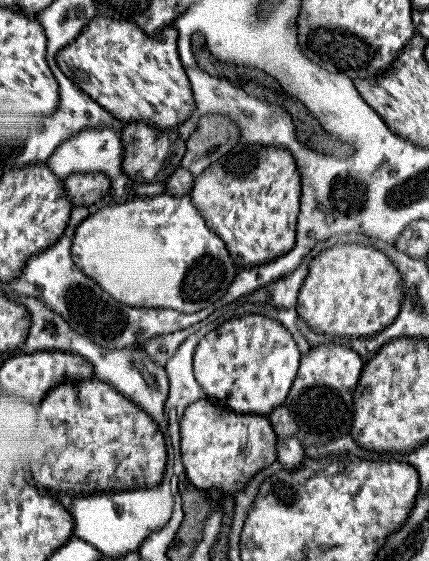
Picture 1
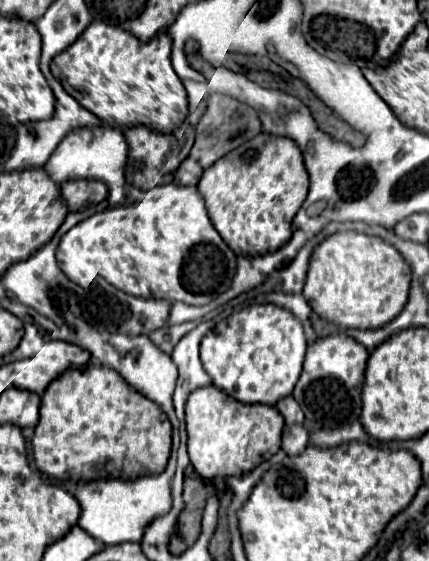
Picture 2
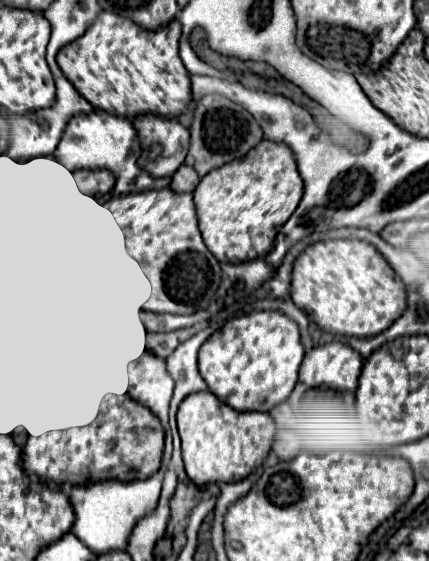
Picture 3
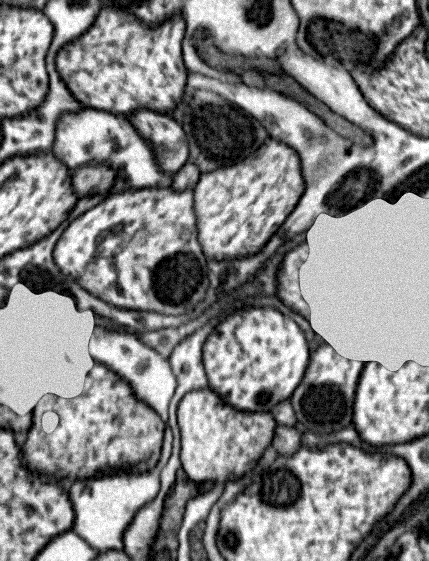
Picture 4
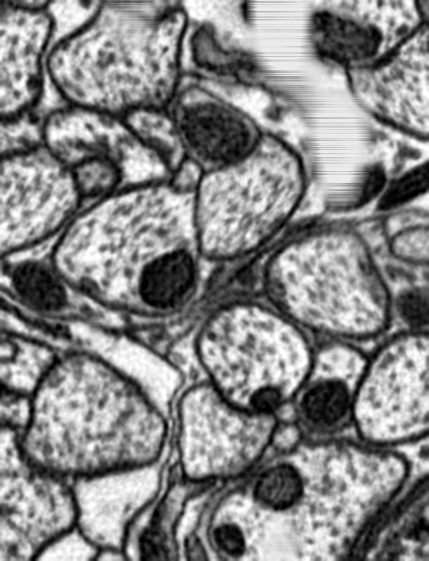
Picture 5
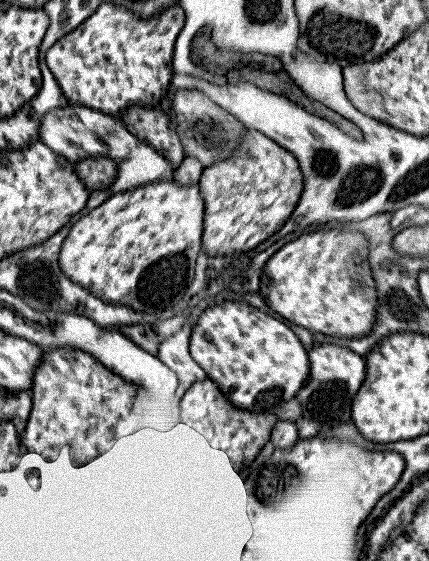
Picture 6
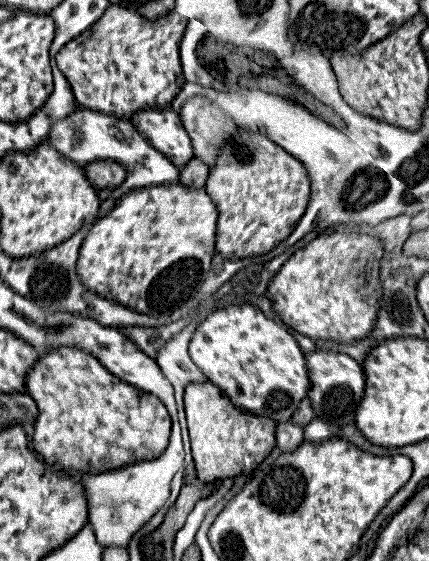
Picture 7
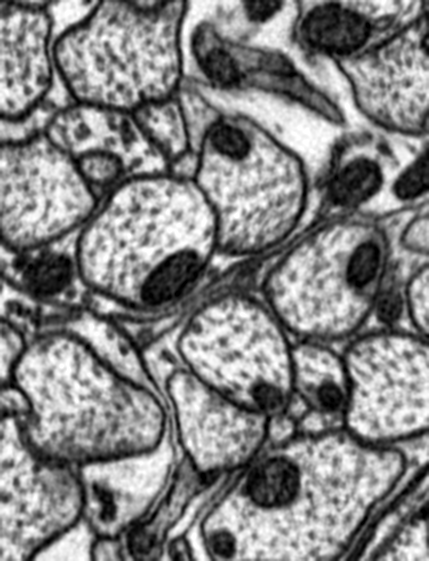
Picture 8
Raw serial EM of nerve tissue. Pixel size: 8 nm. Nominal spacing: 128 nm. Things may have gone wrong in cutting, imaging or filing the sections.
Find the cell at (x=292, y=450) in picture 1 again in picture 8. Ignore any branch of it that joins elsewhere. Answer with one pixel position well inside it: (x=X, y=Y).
(x=281, y=429)

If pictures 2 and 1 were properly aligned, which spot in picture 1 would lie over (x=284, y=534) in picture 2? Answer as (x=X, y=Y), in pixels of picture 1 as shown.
(x=278, y=542)

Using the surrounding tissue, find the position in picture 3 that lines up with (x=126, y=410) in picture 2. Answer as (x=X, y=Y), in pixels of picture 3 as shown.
(x=120, y=418)

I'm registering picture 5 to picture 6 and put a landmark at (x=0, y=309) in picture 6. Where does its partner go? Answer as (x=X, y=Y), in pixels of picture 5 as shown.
(x=0, y=309)

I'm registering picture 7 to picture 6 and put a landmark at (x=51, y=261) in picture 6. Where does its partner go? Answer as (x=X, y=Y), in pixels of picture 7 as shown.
(x=58, y=266)

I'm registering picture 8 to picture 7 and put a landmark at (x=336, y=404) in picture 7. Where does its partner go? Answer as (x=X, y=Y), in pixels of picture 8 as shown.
(x=329, y=399)

